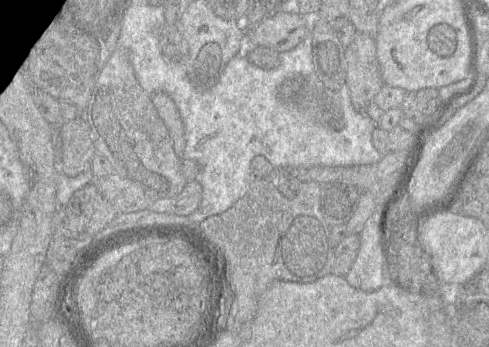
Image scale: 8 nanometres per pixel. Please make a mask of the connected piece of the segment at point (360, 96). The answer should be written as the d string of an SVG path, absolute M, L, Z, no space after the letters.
M357 32L351 44L344 49L344 54L346 59L346 85L349 89L352 105L358 112L365 113L384 85L376 58L375 37Z

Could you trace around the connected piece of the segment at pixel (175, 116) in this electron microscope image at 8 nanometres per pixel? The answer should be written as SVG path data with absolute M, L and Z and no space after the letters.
M159 91L149 95L159 116L169 131L175 153L181 157L186 147L186 139L184 125L176 104L165 92Z

